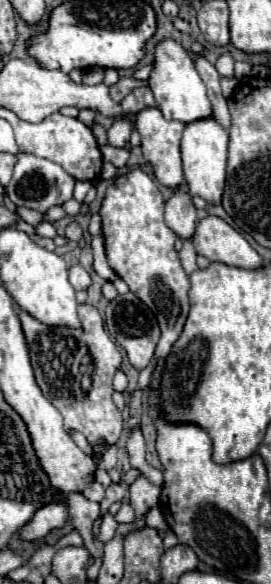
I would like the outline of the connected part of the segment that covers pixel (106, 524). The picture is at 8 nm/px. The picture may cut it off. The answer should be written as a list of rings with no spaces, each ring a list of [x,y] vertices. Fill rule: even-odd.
[[[106,513],[106,515],[104,515],[104,521],[102,521],[102,527],[100,527],[100,533],[98,533],[98,539],[100,539],[102,543],[110,541],[110,539],[114,537],[116,527],[118,527],[118,523],[114,521],[114,517],[112,517],[110,513]]]

